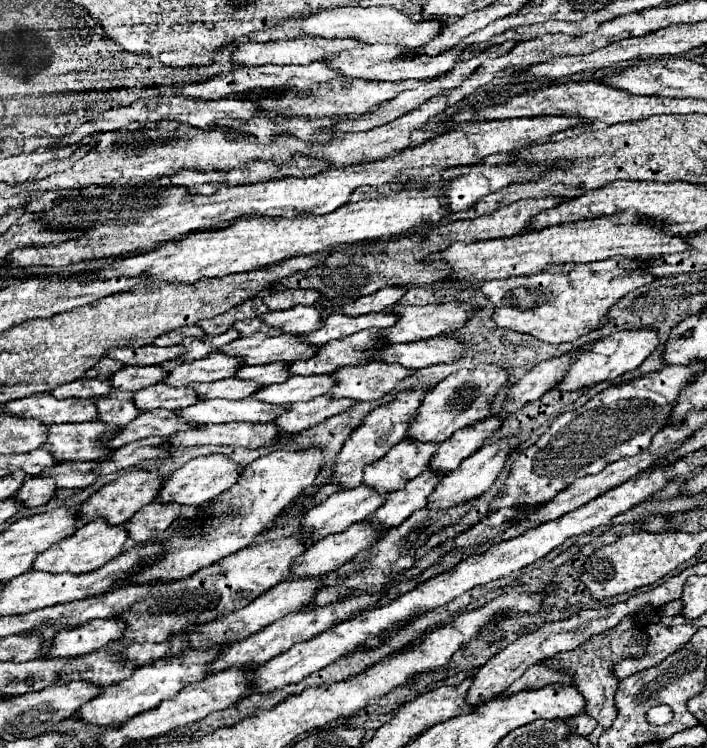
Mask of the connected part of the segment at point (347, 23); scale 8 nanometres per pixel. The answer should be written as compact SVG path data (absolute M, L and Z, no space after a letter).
M371 6L371 8L333 8L311 14L303 18L301 30L309 36L323 36L323 38L355 38L365 44L399 44L405 48L421 48L429 44L435 36L441 34L447 22L441 20L421 20L415 22L409 14L403 14L391 6Z

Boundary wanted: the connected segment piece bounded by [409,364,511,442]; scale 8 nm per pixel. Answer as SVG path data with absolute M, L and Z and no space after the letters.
M483 364L477 368L463 368L445 380L441 380L431 392L425 394L425 400L419 406L419 416L411 420L409 438L421 440L421 442L443 442L447 440L455 430L471 426L475 420L483 420L489 416L489 408L493 398L499 394L499 390L505 388L505 380L509 380L511 370L505 366L495 364Z

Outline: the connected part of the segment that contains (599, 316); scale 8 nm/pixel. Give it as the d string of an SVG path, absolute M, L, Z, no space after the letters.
M617 256L603 262L561 264L549 268L547 272L519 276L519 280L515 280L517 294L513 294L513 302L497 304L491 318L499 328L531 334L549 344L571 342L587 334L589 330L599 328L605 322L607 310L621 296L633 292L643 284L653 282L653 276L649 276L647 272L639 272L639 266L641 260Z

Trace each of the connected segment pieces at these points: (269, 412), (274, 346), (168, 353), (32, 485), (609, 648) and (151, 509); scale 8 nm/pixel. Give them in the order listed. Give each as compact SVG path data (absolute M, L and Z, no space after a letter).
M255 398L245 400L203 400L191 404L183 410L175 410L179 418L193 424L209 424L209 422L269 422L283 408L275 404L265 404Z
M255 334L249 338L233 340L219 348L227 356L239 356L243 364L269 364L269 362L295 362L307 360L315 354L315 346L297 338L295 334L279 334L275 338L265 334Z
M151 344L151 346L139 346L139 348L115 346L115 348L111 348L111 352L107 352L107 356L123 362L125 366L155 366L155 364L161 364L165 360L179 358L183 352L185 352L183 346L159 348L159 346Z
M31 478L25 480L23 488L19 494L15 494L17 500L23 500L23 508L37 508L49 502L49 498L55 494L55 482L53 480L41 480L41 478Z
M645 606L641 608L635 616L625 616L615 628L609 628L607 632L601 632L597 636L591 636L587 642L583 642L581 646L567 650L567 652L559 652L553 658L543 660L541 664L553 670L559 670L563 674L569 674L573 680L573 686L585 696L587 700L587 714L593 716L603 728L611 726L611 722L615 720L617 712L615 712L615 704L613 704L613 696L617 690L617 678L613 674L613 666L619 660L625 660L627 656L643 656L647 640L643 640L643 628L647 628L647 616L659 614L659 608L653 606Z
M151 502L129 522L125 522L125 528L129 530L129 538L133 538L135 542L145 542L161 536L173 524L173 520L177 520L177 516L181 516L181 504Z

